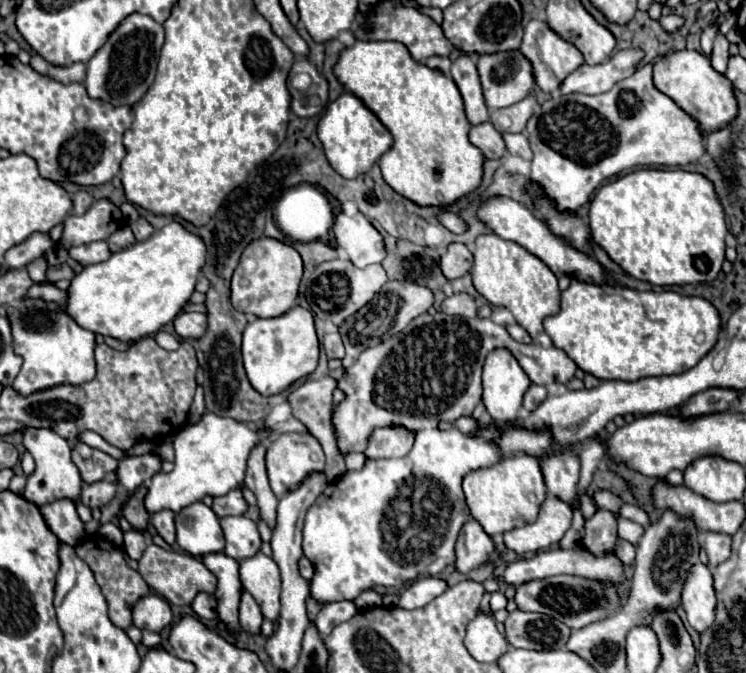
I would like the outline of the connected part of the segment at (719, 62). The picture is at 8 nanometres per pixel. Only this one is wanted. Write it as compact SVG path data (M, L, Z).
M717 30L717 36L715 36L715 46L713 46L713 54L711 54L711 64L717 72L725 72L727 68L727 58L729 58L729 40L725 34L721 34Z

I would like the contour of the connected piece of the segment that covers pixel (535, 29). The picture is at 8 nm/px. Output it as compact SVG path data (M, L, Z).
M531 20L525 26L525 34L523 34L523 42L521 42L519 50L523 52L523 56L527 56L531 60L537 86L543 92L555 92L555 90L559 90L559 84L571 72L575 72L575 68L579 68L585 62L583 54L573 44L565 42L563 38L559 38L551 28L547 28L547 24L543 20Z

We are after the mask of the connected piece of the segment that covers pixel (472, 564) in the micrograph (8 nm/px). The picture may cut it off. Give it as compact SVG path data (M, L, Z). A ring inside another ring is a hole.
M473 518L467 520L459 532L459 542L455 548L457 570L469 572L477 566L487 564L493 550L495 550L495 544L493 544L491 536L483 530L483 526Z

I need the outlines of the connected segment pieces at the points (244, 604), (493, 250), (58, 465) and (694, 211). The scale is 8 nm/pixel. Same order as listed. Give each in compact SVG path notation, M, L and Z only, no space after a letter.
M243 592L241 596L241 608L239 608L239 626L249 632L249 634L259 634L261 632L261 622L263 614L257 602L249 592Z
M483 234L475 240L475 262L471 268L473 286L493 306L503 306L513 312L517 322L535 338L543 332L543 318L559 312L557 278L549 266L527 252L523 246L503 240L497 234Z
M25 428L21 432L23 444L27 452L35 458L35 472L27 478L27 486L23 490L23 498L31 500L37 506L61 500L61 498L71 498L79 500L81 496L81 476L77 466L71 460L71 446L67 440L63 440L57 432L51 432L49 428Z
M635 170L605 184L591 200L589 226L593 240L633 278L659 286L671 284L699 284L713 282L721 272L725 260L725 238L729 228L725 224L723 206L715 194L709 178L687 170Z

